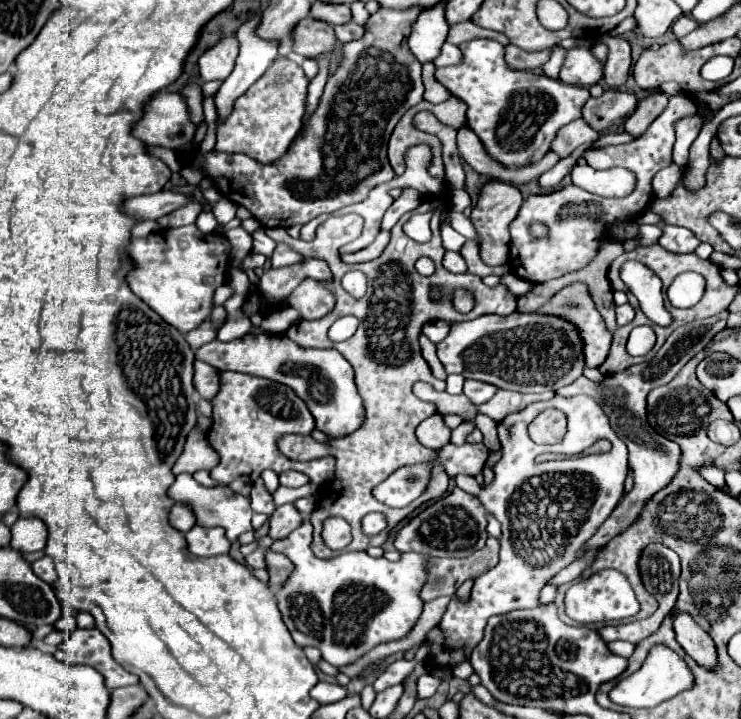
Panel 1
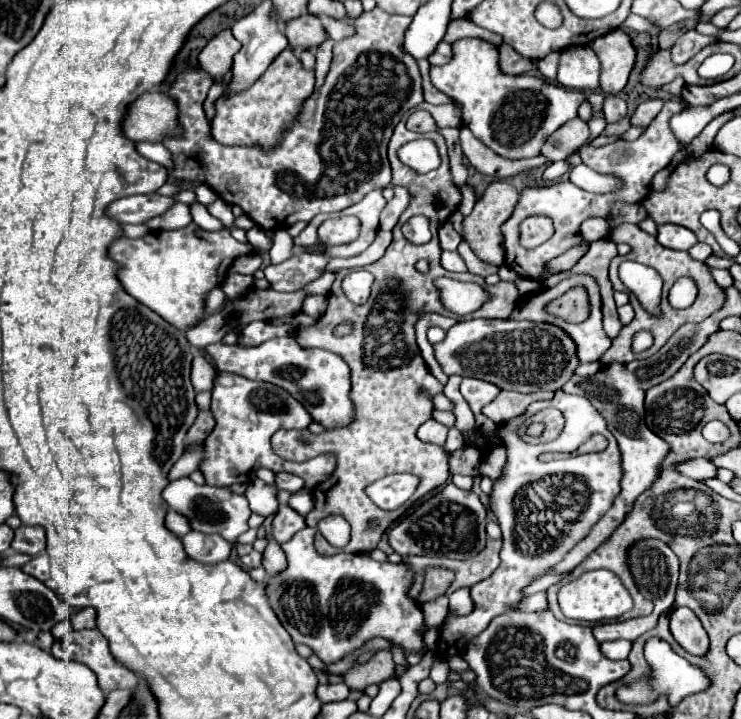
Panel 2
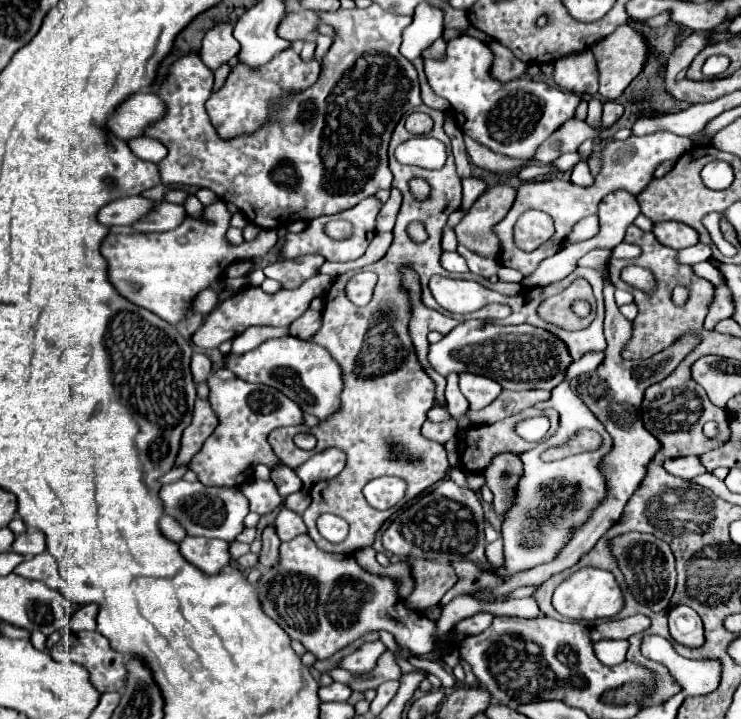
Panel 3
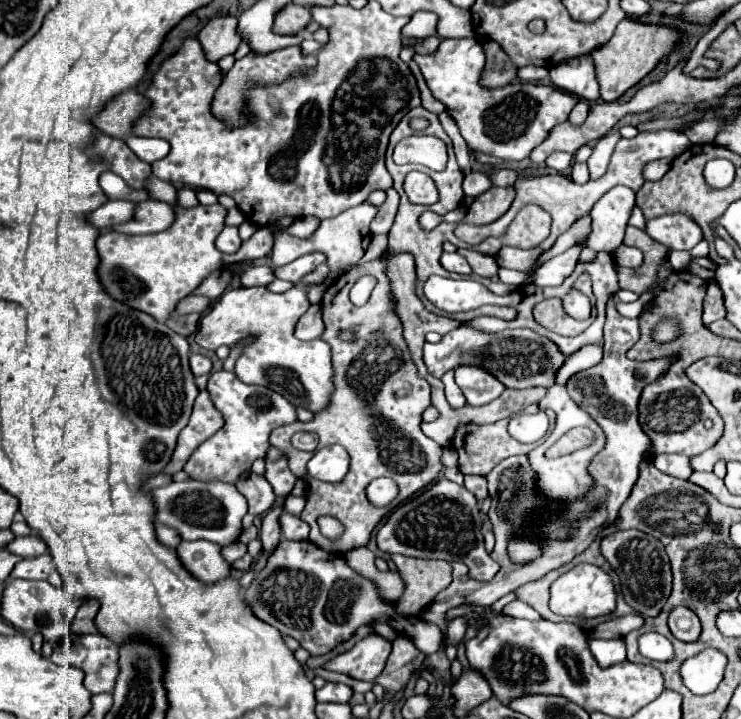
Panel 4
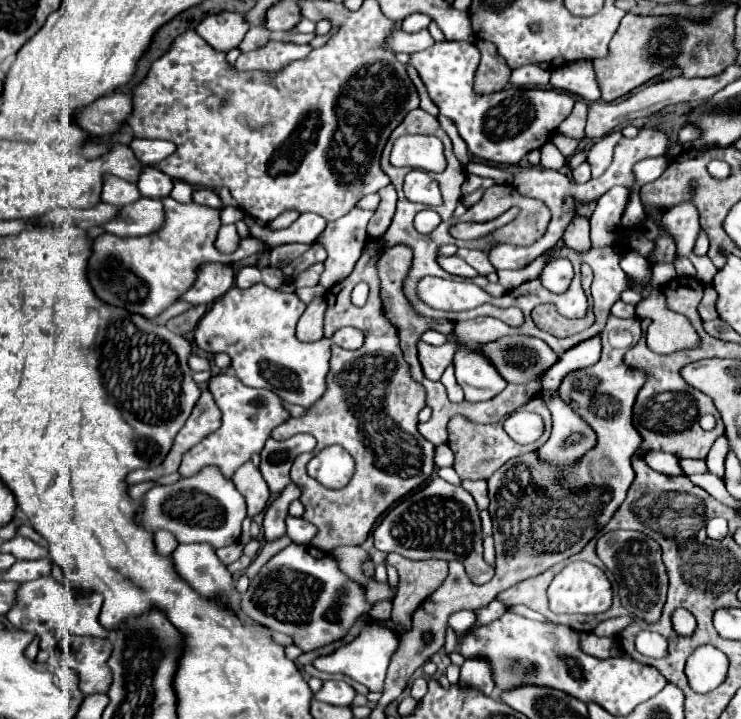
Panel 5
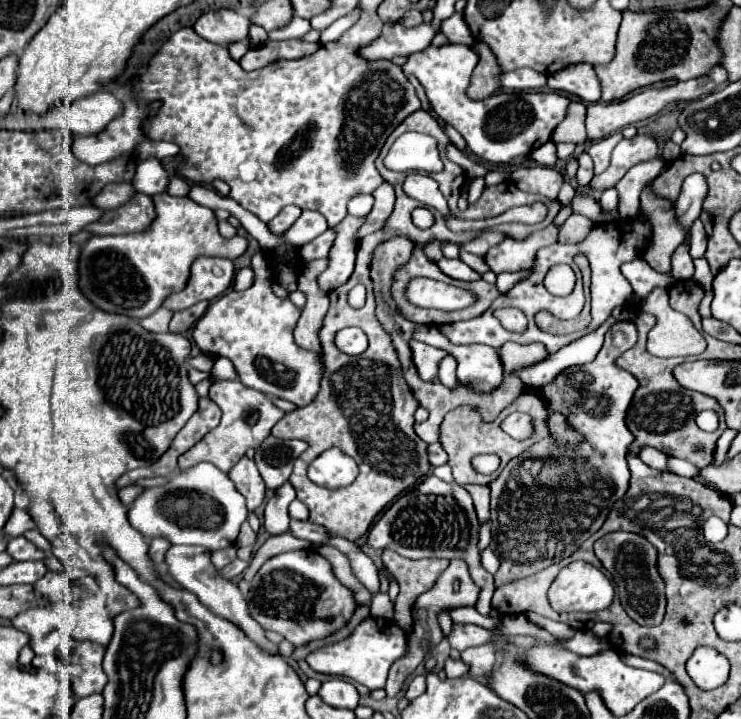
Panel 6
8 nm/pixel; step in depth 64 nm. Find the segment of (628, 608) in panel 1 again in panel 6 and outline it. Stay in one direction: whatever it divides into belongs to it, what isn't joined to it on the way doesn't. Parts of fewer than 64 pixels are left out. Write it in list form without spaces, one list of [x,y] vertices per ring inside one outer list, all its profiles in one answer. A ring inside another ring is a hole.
[[[570,562],[548,590],[556,612],[596,612],[612,604],[614,588],[602,570],[588,562]]]

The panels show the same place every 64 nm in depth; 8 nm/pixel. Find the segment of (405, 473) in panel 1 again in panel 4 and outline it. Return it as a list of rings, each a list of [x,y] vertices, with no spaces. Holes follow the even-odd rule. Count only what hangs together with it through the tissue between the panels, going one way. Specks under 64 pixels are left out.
[[[376,478],[368,484],[366,496],[374,506],[388,506],[398,496],[398,484],[392,478]]]

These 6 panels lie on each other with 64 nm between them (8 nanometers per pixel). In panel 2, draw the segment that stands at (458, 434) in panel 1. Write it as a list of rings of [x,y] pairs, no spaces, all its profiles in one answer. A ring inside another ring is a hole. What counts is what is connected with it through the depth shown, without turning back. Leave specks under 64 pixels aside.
[[[450,428],[450,432],[448,432],[448,440],[446,440],[446,450],[458,450],[458,448],[462,448],[464,446],[464,438],[462,438],[462,432],[458,430],[458,428]]]

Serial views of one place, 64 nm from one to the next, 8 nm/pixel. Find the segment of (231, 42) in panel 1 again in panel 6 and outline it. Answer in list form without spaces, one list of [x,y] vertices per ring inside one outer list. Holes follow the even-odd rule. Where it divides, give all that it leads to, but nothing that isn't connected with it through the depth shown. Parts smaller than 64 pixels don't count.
[[[220,10],[220,12],[206,12],[196,20],[194,30],[198,36],[212,44],[228,46],[232,42],[240,42],[248,38],[250,18],[236,10]]]

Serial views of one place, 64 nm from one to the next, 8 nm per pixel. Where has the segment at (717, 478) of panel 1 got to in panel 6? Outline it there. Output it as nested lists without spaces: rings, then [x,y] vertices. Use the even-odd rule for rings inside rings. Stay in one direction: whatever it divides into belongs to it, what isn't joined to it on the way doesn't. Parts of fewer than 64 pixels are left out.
[[[642,448],[640,458],[642,458],[642,462],[648,464],[650,468],[660,470],[660,472],[668,472],[668,456],[666,456],[664,452],[654,450],[654,448]]]

